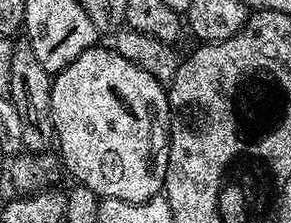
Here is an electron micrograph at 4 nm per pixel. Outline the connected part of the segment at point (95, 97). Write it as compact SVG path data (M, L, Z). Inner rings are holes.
M93 46L78 54L70 66L66 66L61 72L55 73L52 78L52 93L50 94L50 106L52 107L52 131L54 133L55 143L60 144L59 159L68 167L68 172L73 176L77 185L94 190L96 195L101 198L118 198L126 202L146 202L150 198L161 195L166 178L166 166L168 165L168 133L170 131L170 117L168 114L168 94L165 85L154 78L154 74L146 74L142 66L122 58L115 47L100 48Z

